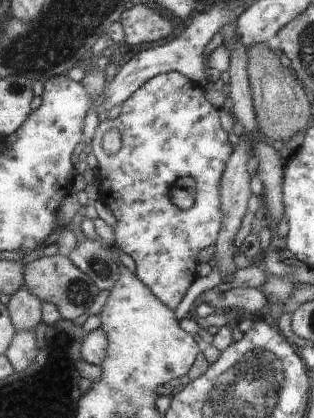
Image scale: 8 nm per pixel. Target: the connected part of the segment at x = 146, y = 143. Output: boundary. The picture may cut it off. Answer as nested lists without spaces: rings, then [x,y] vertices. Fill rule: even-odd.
[[[179,72],[159,74],[123,103],[121,113],[116,118],[107,118],[98,124],[91,146],[98,159],[98,198],[116,218],[114,231],[117,247],[134,260],[136,276],[153,290],[163,305],[175,311],[187,289],[198,278],[197,253],[215,244],[215,237],[220,231],[219,177],[222,177],[230,159],[231,147],[217,121],[217,111],[205,101],[203,91],[192,78]],[[113,128],[121,135],[121,149],[113,155],[107,155],[101,141],[105,131]],[[187,175],[196,182],[197,199],[189,211],[183,211],[173,205],[169,193],[171,187],[177,185],[177,179]]]

